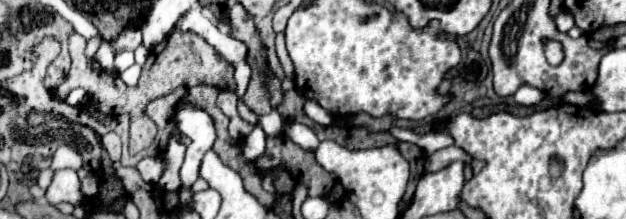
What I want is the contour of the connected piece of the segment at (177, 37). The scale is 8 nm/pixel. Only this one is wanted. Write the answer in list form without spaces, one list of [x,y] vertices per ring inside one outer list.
[[[174,30],[158,46],[154,46],[146,64],[143,65],[140,82],[134,88],[128,88],[126,84],[122,84],[120,78],[112,80],[112,76],[108,76],[104,72],[94,72],[88,66],[88,60],[84,56],[86,40],[80,34],[72,34],[68,40],[68,46],[70,46],[70,56],[72,56],[72,68],[70,68],[64,84],[60,84],[56,88],[56,94],[58,94],[58,98],[66,98],[74,88],[84,88],[86,92],[90,92],[94,106],[102,114],[114,112],[114,114],[130,114],[132,118],[146,118],[148,102],[152,102],[164,94],[170,94],[176,86],[190,88],[190,86],[198,86],[198,84],[208,84],[208,86],[216,86],[216,88],[232,90],[232,92],[236,90],[232,64],[226,62],[222,56],[218,56],[218,50],[194,32]]]

